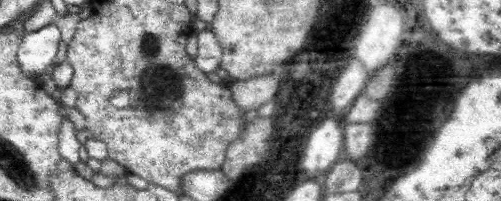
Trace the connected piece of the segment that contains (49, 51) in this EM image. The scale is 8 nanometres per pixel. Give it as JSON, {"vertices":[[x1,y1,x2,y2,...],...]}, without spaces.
{"vertices":[[55,20,37,32,26,32,17,52,17,60,25,74,35,80,41,76,53,64,61,41]]}

